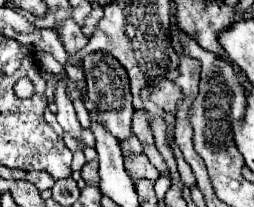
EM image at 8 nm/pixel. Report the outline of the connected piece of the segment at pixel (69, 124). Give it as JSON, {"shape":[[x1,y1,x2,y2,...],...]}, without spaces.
{"shape":[[56,76,58,80,58,90,56,90,56,104,58,104,58,124,64,128,64,132,68,132,72,138,76,138,80,142,80,148,84,150,84,140,82,140,82,126,76,118,76,112,74,112,74,106,66,94,66,86,62,82,60,76]]}

